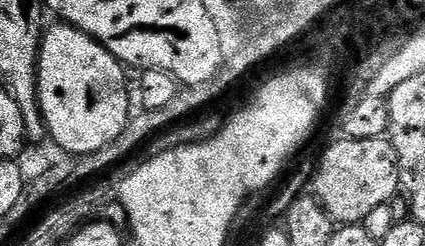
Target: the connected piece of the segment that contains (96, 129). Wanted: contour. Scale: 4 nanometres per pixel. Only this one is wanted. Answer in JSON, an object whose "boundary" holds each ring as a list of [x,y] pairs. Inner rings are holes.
{"boundary":[[[57,22],[54,25],[54,28],[50,32],[48,29],[42,35],[41,60],[37,63],[37,89],[39,90],[39,98],[41,99],[41,110],[45,113],[45,120],[49,124],[49,135],[53,142],[57,143],[63,150],[69,152],[74,158],[89,156],[94,152],[103,150],[109,144],[114,144],[130,122],[129,92],[125,89],[125,86],[127,87],[127,69],[124,64],[121,64],[115,58],[115,54],[111,54],[95,38],[83,34],[78,28],[72,28],[70,24],[64,22]]]}

